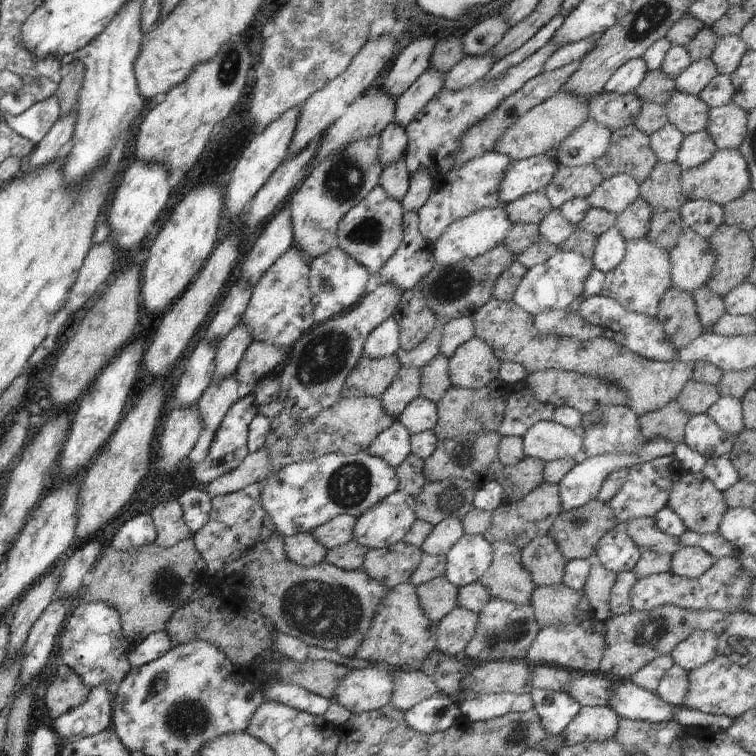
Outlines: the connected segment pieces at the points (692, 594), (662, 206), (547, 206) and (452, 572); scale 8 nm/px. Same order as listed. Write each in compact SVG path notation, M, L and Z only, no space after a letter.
M734 557L721 558L716 564L696 579L686 579L676 573L658 573L638 579L630 592L632 611L647 611L664 605L676 605L686 610L711 610L724 613L738 613L748 598L753 575Z
M657 161L650 176L639 184L640 197L650 204L653 212L679 211L688 201L682 192L681 171L676 161Z
M541 191L525 194L502 207L512 224L539 224L553 209L545 193Z
M464 534L446 555L445 576L462 587L480 580L492 564L493 548L483 535Z

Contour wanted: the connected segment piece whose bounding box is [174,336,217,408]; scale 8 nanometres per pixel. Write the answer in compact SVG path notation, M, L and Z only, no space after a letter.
M206 336L198 342L186 362L184 372L174 390L180 408L196 406L204 390L213 380L214 358L217 344L210 342Z

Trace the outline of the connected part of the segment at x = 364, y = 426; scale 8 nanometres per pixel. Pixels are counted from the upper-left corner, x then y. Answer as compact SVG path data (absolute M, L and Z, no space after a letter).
M342 397L336 404L320 412L316 418L312 418L306 426L298 430L288 448L288 462L296 464L296 462L310 462L312 458L320 458L330 453L346 456L366 451L376 436L392 426L396 420L397 418L392 418L384 410L379 398Z

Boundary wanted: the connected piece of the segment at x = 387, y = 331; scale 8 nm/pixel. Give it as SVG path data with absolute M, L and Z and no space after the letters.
M395 316L379 324L366 339L362 356L381 359L395 354L400 348L399 324Z

